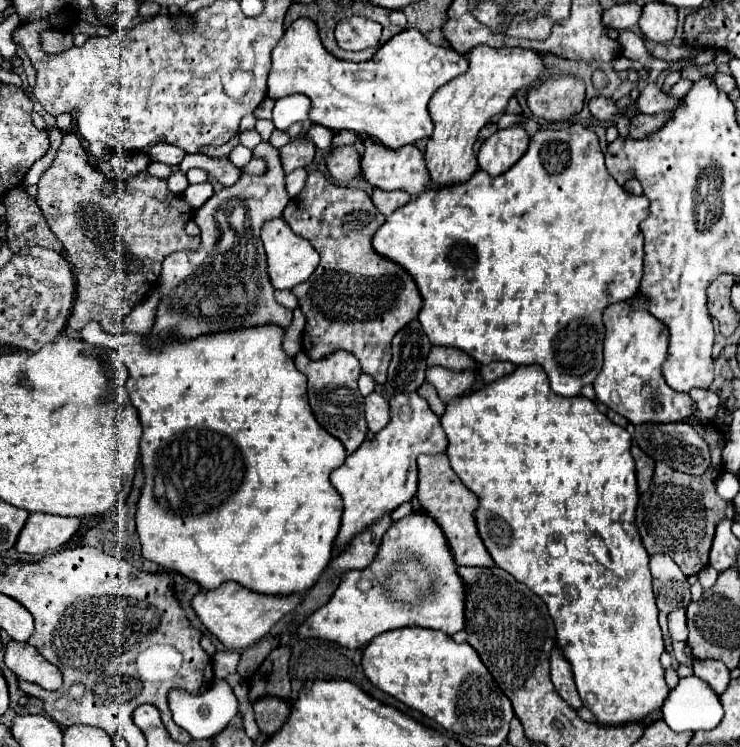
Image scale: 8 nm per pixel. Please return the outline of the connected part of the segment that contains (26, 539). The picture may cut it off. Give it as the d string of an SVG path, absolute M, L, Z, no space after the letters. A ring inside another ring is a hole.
M30 513L14 545L20 553L42 555L64 545L80 527L78 517L56 517L48 513Z

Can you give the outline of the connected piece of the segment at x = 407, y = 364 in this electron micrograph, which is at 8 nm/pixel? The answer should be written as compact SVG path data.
M414 319L392 339L392 361L388 369L388 381L384 391L388 395L414 393L424 381L426 357L430 351L430 341L422 331L422 325Z

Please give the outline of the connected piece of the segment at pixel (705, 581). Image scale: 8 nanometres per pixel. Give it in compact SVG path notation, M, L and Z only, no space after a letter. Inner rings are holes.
M704 567L704 571L700 571L698 573L698 581L702 583L702 587L704 589L708 589L708 587L712 587L714 583L716 583L716 579L718 579L718 571L714 569L714 567Z

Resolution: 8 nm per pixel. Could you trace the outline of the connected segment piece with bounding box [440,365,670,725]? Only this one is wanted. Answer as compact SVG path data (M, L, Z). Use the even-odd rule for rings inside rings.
M526 365L518 367L512 375L498 379L496 383L486 385L484 389L464 395L460 399L452 399L452 403L446 405L446 413L440 417L442 429L448 437L446 455L450 459L452 471L460 477L460 481L478 497L478 507L474 513L478 533L482 537L482 543L486 545L490 557L494 563L508 571L516 581L530 587L540 599L548 605L548 611L556 625L556 639L558 647L564 655L564 659L570 663L574 681L578 687L578 693L582 701L586 701L588 693L594 693L596 703L590 705L590 711L598 717L598 723L602 725L624 725L632 721L640 721L650 711L660 709L668 687L664 681L664 669L660 665L660 655L664 651L662 631L658 625L658 607L652 593L652 575L648 569L648 553L640 541L640 535L634 525L634 511L638 503L638 487L636 487L636 473L634 473L634 459L630 455L630 435L626 429L614 425L604 413L596 409L596 405L586 397L560 397L550 389L548 377L540 365Z

